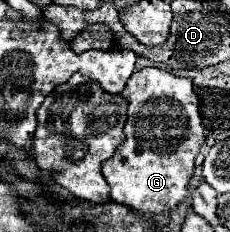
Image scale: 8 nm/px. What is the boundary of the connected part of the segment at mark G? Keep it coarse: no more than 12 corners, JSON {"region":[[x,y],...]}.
{"region":[[129,77],[123,145],[103,163],[137,213],[189,195],[207,141],[193,81]]}

